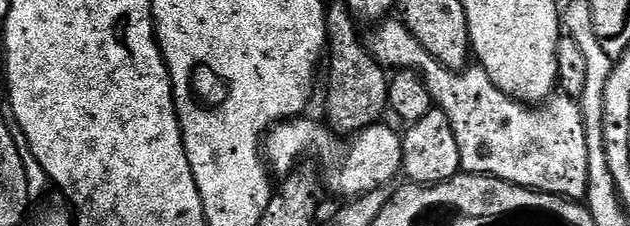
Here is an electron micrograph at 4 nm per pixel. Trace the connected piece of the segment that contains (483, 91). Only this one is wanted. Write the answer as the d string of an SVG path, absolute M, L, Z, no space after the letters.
M384 20L375 27L372 35L367 35L366 45L372 57L389 71L414 70L424 77L426 88L433 103L446 112L450 128L458 140L460 169L466 174L480 174L482 177L494 177L510 185L535 190L540 194L553 194L558 198L584 200L588 196L590 184L590 148L586 140L584 114L579 101L567 96L553 96L546 104L525 104L516 101L506 92L502 92L490 80L490 76L478 64L465 65L464 69L454 71L446 68L414 36L403 21Z

